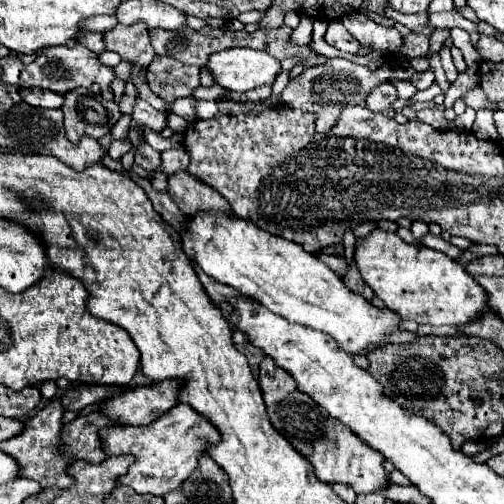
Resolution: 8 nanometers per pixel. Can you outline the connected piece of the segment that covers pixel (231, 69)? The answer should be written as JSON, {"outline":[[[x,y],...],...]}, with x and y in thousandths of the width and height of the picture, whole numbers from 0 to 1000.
{"outline":[[[454,95],[454,99],[438,99],[438,103],[419,107],[411,127],[407,127],[407,139],[423,151],[427,167],[442,171],[454,183],[486,187],[486,183],[494,183],[494,179],[502,179],[510,171],[542,167],[550,143],[558,139],[558,127],[542,111],[534,111],[530,103],[518,103],[518,99],[502,99],[502,95]]]}

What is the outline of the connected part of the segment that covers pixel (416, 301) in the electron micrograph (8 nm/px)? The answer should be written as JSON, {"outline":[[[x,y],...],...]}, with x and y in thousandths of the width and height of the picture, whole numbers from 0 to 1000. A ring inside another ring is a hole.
{"outline":[[[744,452],[724,472],[712,472],[704,480],[700,516],[724,563],[772,615],[788,619],[804,635],[827,643],[911,647],[915,639],[946,631],[946,623],[966,607],[962,575],[954,575],[942,552],[927,544],[915,524],[839,484],[808,484],[780,460]]]}

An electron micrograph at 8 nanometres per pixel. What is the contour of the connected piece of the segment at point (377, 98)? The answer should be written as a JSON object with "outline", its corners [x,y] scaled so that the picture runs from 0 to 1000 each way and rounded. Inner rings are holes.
{"outline":[[[760,163],[760,167],[744,171],[744,175],[728,187],[724,210],[728,210],[732,218],[740,218],[740,222],[760,222],[760,218],[768,218],[768,214],[784,202],[784,194],[788,194],[784,171],[772,167],[772,163]]]}

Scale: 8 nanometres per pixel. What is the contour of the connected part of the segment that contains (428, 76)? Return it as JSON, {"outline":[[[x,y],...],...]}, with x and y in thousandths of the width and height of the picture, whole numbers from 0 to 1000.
{"outline":[[[855,137],[845,143],[825,143],[813,163],[827,175],[827,179],[843,179],[863,161],[863,149]]]}

